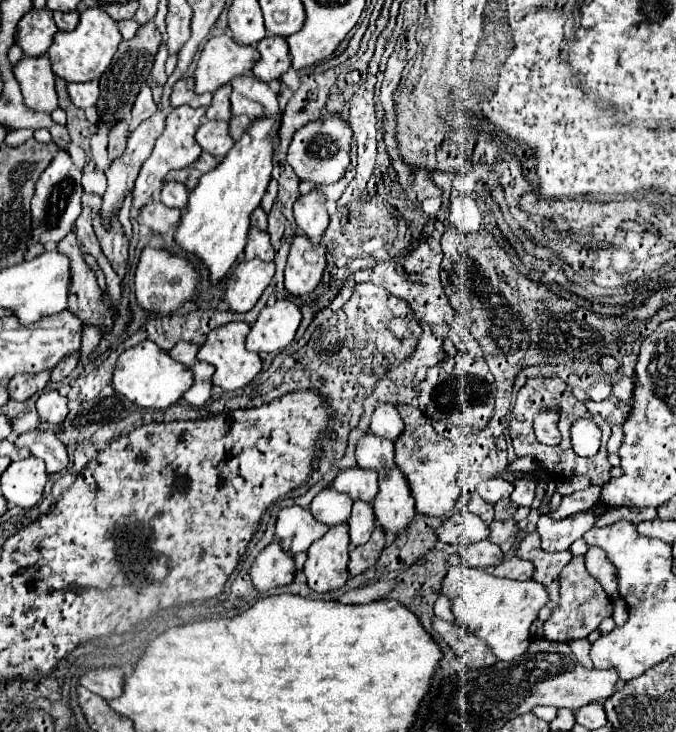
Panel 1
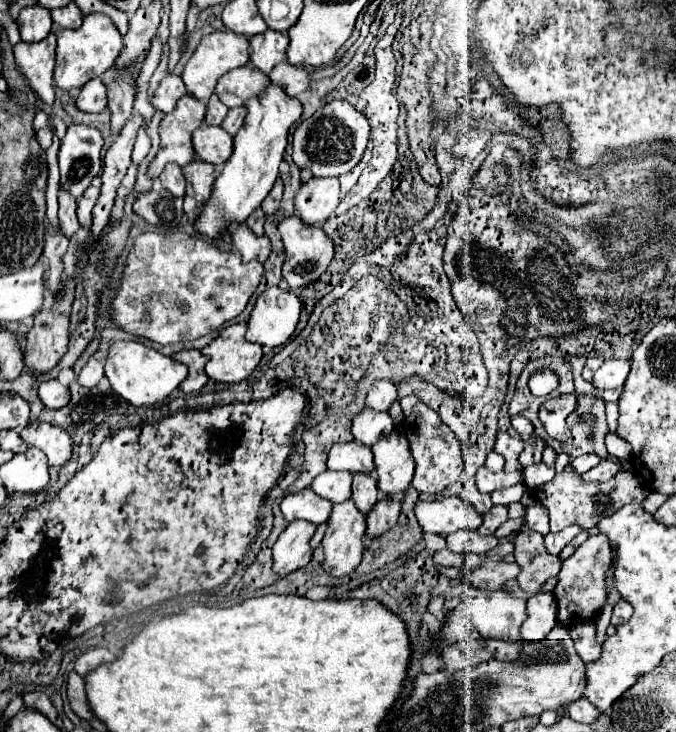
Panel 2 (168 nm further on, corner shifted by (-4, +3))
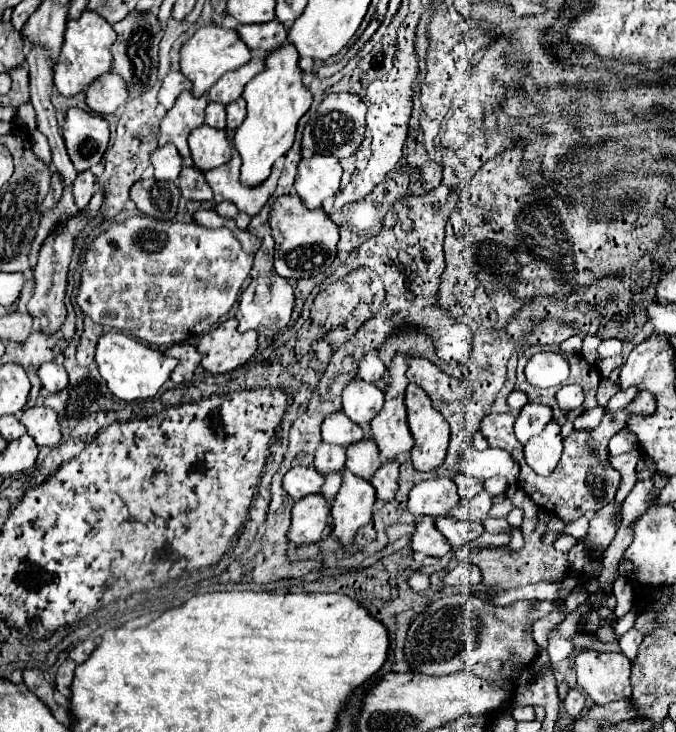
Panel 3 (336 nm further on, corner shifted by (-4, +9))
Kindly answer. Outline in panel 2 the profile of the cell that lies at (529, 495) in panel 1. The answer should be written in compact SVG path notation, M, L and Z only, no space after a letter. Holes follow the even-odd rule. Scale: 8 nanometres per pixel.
M535 438L533 442L527 442L527 444L525 444L525 450L523 450L521 456L519 456L521 466L525 468L527 464L539 464L539 462L541 462L543 448L545 448L545 442L543 442L541 438Z

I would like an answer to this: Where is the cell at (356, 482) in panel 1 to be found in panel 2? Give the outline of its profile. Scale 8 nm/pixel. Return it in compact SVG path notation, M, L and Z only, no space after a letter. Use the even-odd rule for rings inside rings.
M357 440L347 444L335 444L329 452L327 466L331 470L347 470L351 474L371 474L375 470L371 448L357 444Z

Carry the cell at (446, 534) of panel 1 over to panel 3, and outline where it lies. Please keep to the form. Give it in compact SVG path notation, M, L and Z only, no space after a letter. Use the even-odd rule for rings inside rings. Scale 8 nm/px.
M449 478L423 480L409 492L409 512L415 518L421 518L421 514L429 514L433 518L449 516L449 510L457 506L457 502L457 486Z

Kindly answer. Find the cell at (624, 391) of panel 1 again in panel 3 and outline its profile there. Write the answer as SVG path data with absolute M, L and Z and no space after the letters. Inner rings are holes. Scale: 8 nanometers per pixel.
M603 340L601 346L597 348L597 352L601 358L609 358L609 356L621 354L621 346L623 346L621 340Z

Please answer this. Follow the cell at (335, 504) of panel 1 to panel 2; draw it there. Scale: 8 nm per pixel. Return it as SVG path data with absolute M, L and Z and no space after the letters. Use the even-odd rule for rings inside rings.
M327 470L327 472L319 474L313 480L311 490L317 496L329 500L331 504L341 504L341 502L351 498L351 482L353 482L351 472L333 472L333 470Z

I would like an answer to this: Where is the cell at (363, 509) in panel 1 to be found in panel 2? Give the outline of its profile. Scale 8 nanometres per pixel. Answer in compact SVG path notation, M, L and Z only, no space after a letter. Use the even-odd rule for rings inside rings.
M355 476L353 478L353 502L363 516L371 512L371 508L379 502L381 494L377 492L377 484L373 476Z

